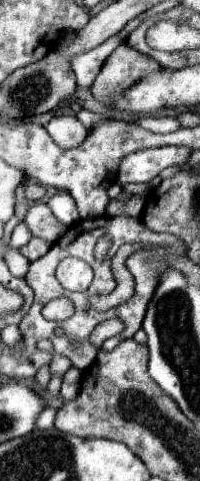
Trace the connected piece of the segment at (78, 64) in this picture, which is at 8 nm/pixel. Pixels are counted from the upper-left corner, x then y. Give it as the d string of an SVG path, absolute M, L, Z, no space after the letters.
M120 34L108 38L104 44L100 44L98 48L90 50L90 52L84 52L76 58L76 62L72 62L72 70L76 72L76 78L78 78L78 84L82 88L90 88L94 84L94 78L98 76L104 60L122 44L122 38Z

